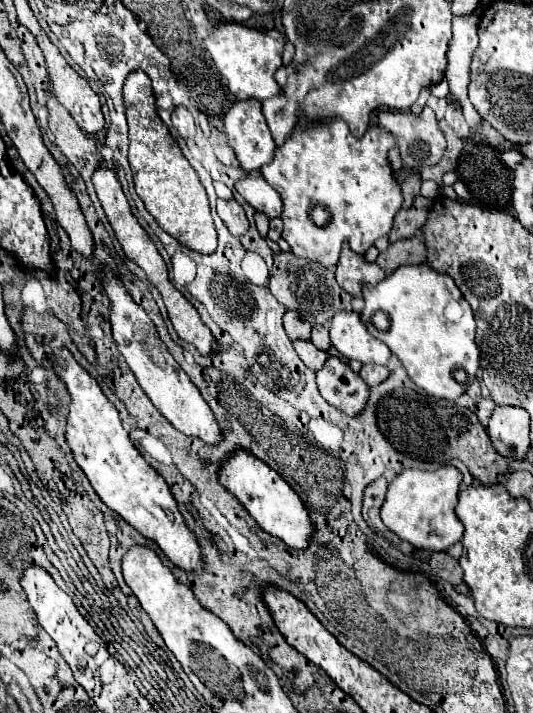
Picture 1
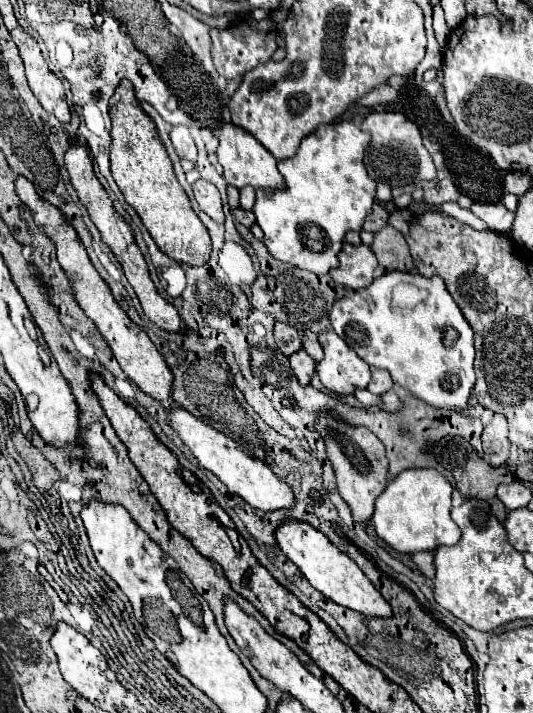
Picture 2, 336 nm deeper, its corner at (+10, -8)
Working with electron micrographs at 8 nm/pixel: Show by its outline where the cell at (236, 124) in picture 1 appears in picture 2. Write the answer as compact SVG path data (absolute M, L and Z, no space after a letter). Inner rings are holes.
M225 124L219 136L219 150L217 150L217 158L223 166L223 178L227 180L227 184L235 186L235 188L243 188L243 186L251 186L251 188L277 188L277 190L285 190L285 180L281 178L279 170L277 170L277 160L245 130L241 130L239 126L233 124Z

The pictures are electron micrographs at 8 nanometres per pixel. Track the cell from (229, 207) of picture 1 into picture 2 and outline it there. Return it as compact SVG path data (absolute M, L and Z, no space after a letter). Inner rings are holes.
M199 178L191 188L193 188L199 208L215 222L225 222L225 214L221 208L221 198L219 198L217 188L209 180L203 180L203 178Z

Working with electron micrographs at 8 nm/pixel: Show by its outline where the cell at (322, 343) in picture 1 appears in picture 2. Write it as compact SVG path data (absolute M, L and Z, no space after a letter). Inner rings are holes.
M305 330L303 336L301 336L301 340L303 340L303 348L305 348L305 352L307 352L315 362L319 362L319 360L323 358L323 350L321 350L321 346L319 346L317 334Z

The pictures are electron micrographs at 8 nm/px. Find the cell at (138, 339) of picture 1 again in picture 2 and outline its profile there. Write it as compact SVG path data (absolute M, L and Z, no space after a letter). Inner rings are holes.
M173 404L171 412L169 412L169 422L179 432L183 442L191 448L191 452L199 460L199 464L203 468L211 470L229 488L231 494L241 496L247 504L251 504L253 508L261 508L265 512L287 510L287 508L295 506L295 496L289 490L289 486L279 476L275 476L267 464L263 464L259 458L247 454L235 440L231 440L229 436L207 426L193 414L185 412L179 404Z

